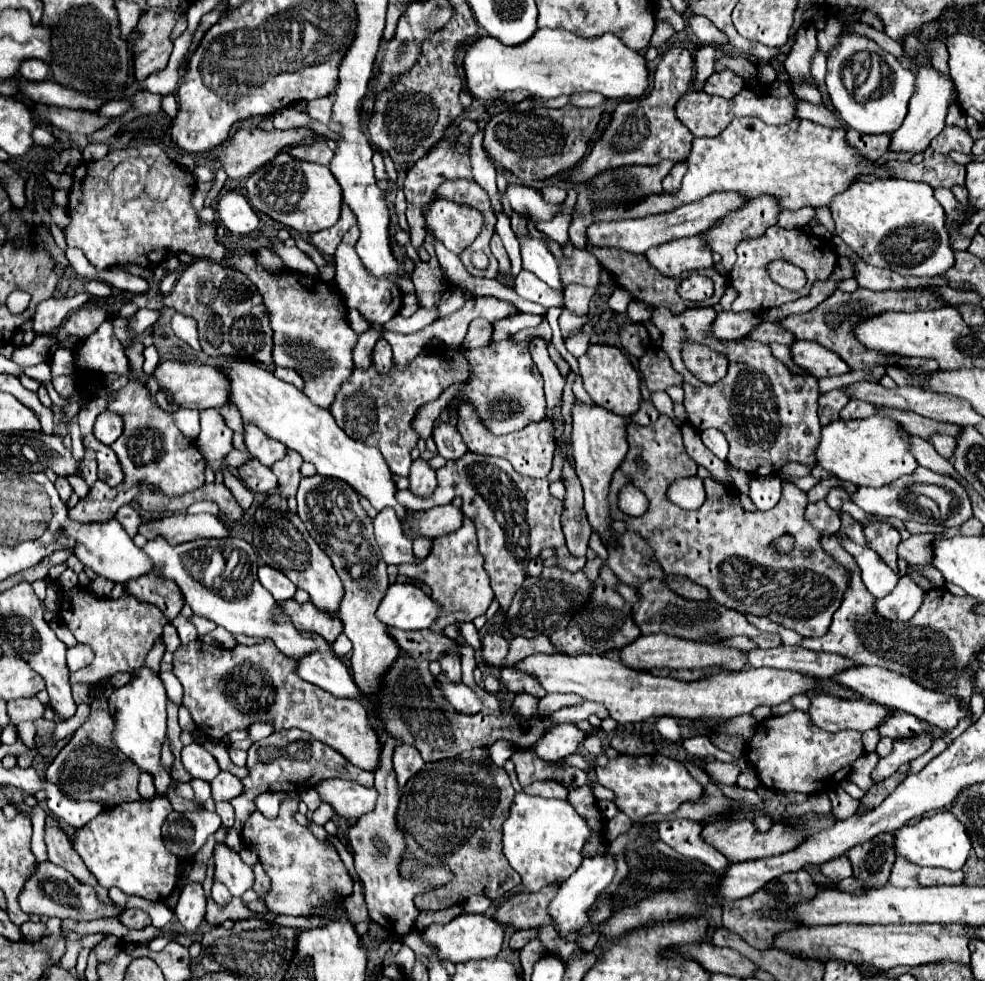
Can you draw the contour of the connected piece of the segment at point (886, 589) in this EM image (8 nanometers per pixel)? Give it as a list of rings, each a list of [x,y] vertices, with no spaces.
[[[842,531],[836,533],[840,545],[854,557],[854,561],[860,567],[860,577],[862,583],[866,585],[866,589],[876,597],[882,599],[884,595],[888,595],[898,581],[898,575],[892,573],[892,569],[888,569],[888,565],[884,565],[884,561],[878,559],[878,553],[874,553],[870,547],[858,545],[854,541],[850,541]]]

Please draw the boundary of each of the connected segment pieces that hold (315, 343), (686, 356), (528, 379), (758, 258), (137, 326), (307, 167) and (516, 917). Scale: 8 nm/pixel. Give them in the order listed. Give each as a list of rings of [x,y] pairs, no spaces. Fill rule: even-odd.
[[[232,247],[224,265],[242,271],[252,283],[256,283],[274,331],[274,365],[292,367],[300,373],[304,379],[304,395],[314,405],[328,409],[336,397],[336,389],[340,389],[342,381],[346,381],[354,369],[352,349],[358,341],[356,333],[348,325],[348,307],[340,291],[320,277],[310,277],[292,269],[270,273],[256,263],[254,251],[246,247]]]
[[[694,341],[684,343],[682,361],[684,361],[686,369],[694,377],[704,381],[706,385],[714,385],[728,371],[728,359],[726,356],[704,345],[694,343]]]
[[[502,339],[482,349],[464,349],[456,345],[442,345],[434,349],[436,355],[442,355],[446,359],[454,357],[458,351],[464,355],[468,363],[470,383],[462,391],[458,391],[450,401],[450,405],[454,405],[456,411],[462,401],[468,401],[492,435],[506,435],[512,431],[520,431],[528,423],[544,419],[546,399],[542,389],[542,377],[530,357],[528,341]]]
[[[778,225],[768,227],[762,237],[740,241],[736,247],[736,255],[738,255],[738,259],[736,259],[736,265],[730,273],[730,285],[738,291],[738,299],[732,303],[732,311],[746,311],[748,309],[754,313],[764,313],[772,307],[780,307],[784,303],[790,303],[790,301],[796,301],[796,299],[808,295],[812,283],[820,277],[828,279],[828,275],[832,273],[832,269],[838,261],[838,255],[834,253],[834,247],[830,243],[828,243],[828,247],[826,247],[826,243],[820,245],[818,239],[812,239],[812,235],[804,233],[802,229],[790,229],[788,231],[788,229],[782,229]],[[776,259],[788,261],[806,273],[806,285],[800,291],[782,289],[780,285],[776,285],[770,279],[768,263],[772,263]]]
[[[140,309],[140,311],[136,313],[136,317],[132,319],[132,323],[130,323],[130,331],[134,333],[134,337],[142,335],[146,327],[152,327],[152,325],[154,325],[154,323],[160,319],[160,315],[162,315],[162,311],[160,311],[160,309],[158,309],[158,311]]]
[[[278,153],[272,161],[254,171],[246,181],[246,189],[248,203],[254,209],[270,215],[274,221],[298,233],[316,233],[330,229],[340,219],[342,189],[330,169],[318,163],[294,159],[288,153]]]
[[[548,885],[538,893],[518,893],[508,899],[494,915],[504,927],[532,929],[536,925],[550,925],[548,921],[548,901],[556,895],[556,885]]]

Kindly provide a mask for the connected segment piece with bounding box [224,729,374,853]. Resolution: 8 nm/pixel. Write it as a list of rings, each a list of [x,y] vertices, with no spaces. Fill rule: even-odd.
[[[284,729],[284,731],[274,731],[272,735],[268,735],[266,739],[262,741],[256,741],[250,749],[248,749],[248,763],[246,763],[246,769],[248,769],[248,777],[242,779],[242,785],[244,785],[244,791],[234,797],[230,801],[230,805],[234,807],[236,811],[236,823],[234,827],[226,833],[226,839],[224,839],[224,845],[236,853],[244,847],[244,841],[242,841],[242,827],[246,823],[246,819],[252,815],[252,811],[256,811],[256,805],[254,805],[254,799],[260,795],[260,793],[266,793],[266,791],[284,791],[284,793],[302,793],[314,785],[318,785],[320,781],[324,779],[332,779],[332,777],[338,777],[338,779],[346,779],[346,781],[354,781],[358,785],[364,785],[364,787],[372,787],[374,785],[374,773],[368,773],[368,771],[362,771],[362,769],[356,769],[348,759],[344,759],[340,753],[336,753],[332,747],[320,743],[318,739],[312,739],[308,733],[304,731],[298,731],[298,729]]]

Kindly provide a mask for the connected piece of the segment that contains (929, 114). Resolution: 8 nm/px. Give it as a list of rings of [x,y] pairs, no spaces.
[[[932,65],[918,67],[914,77],[916,77],[914,95],[910,99],[908,115],[902,127],[896,133],[892,133],[892,151],[916,151],[916,153],[924,151],[930,145],[930,141],[944,129],[944,117],[954,95],[954,81],[948,75],[934,69]]]

